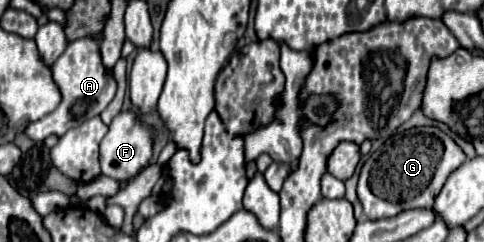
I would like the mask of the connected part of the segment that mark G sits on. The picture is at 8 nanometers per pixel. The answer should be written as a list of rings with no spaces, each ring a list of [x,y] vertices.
[[[416,127],[390,137],[362,165],[358,179],[358,199],[370,221],[390,219],[402,211],[434,205],[446,177],[464,163],[462,149],[438,127]]]

